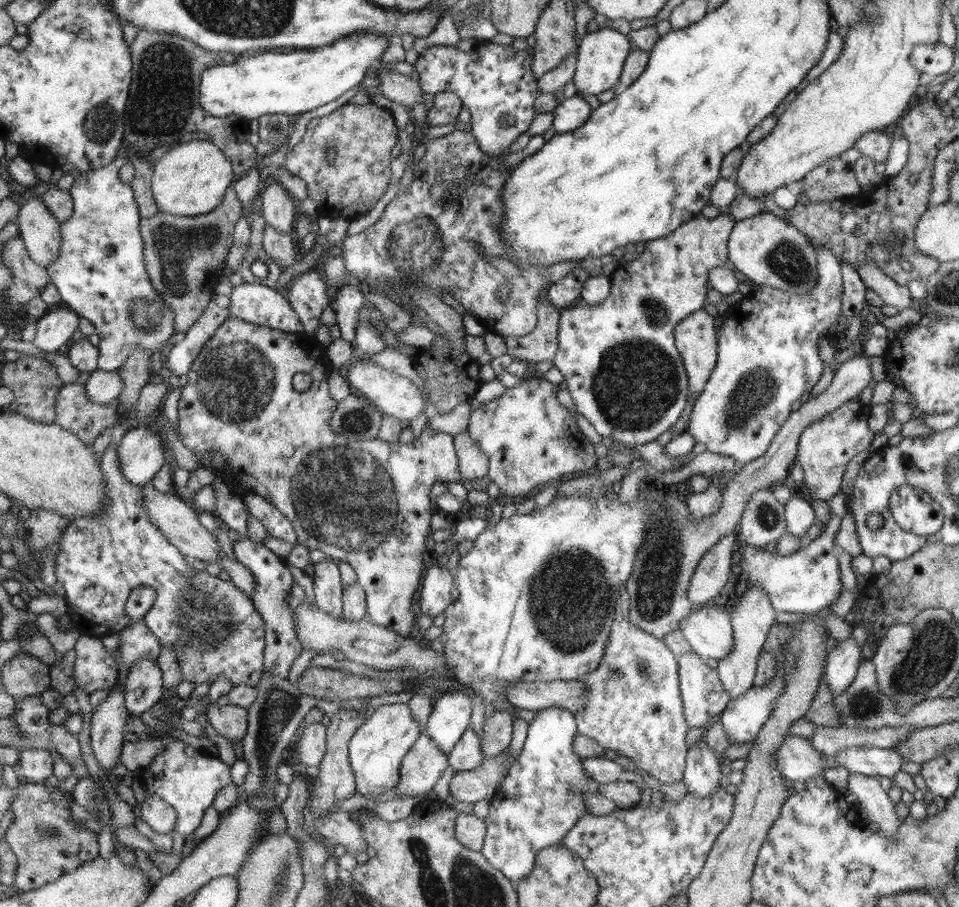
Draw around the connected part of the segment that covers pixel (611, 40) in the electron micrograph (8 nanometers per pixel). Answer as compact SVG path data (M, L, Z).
M602 25L596 32L590 32L579 41L575 75L573 81L578 92L584 94L600 94L612 87L616 87L622 74L625 58L630 54L630 40L626 35Z

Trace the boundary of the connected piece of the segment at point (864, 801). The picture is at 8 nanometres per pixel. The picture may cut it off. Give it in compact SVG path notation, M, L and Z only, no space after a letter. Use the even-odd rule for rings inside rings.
M850 773L847 790L856 796L857 805L870 818L867 823L875 822L878 825L876 831L880 831L887 839L897 833L902 819L896 815L895 803L882 789L877 777Z

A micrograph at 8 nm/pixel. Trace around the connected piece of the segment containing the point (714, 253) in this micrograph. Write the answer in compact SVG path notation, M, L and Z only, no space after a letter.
M720 213L714 218L707 218L702 214L696 215L688 222L681 224L672 234L656 240L646 241L645 250L639 254L638 258L619 264L617 269L610 275L610 292L600 304L590 306L580 298L572 306L559 311L558 350L551 361L554 363L554 367L564 375L566 386L568 386L568 393L570 393L570 396L574 400L578 414L588 420L601 437L610 437L615 442L628 445L628 447L653 442L657 441L661 435L664 435L664 432L670 430L680 418L687 405L687 398L689 396L688 378L683 366L682 357L675 345L673 330L680 320L685 316L690 316L692 312L702 309L704 302L707 302L706 293L708 292L708 288L706 284L709 281L709 272L717 266L723 266L724 262L728 260L727 244L734 225L735 220L731 217L730 213Z

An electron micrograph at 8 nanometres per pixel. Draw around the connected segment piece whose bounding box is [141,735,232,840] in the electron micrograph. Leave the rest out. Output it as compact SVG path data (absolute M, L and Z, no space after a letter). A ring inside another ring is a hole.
M160 735L158 739L161 739L165 749L141 772L144 792L147 796L157 796L174 807L177 814L174 834L179 832L186 840L200 826L204 812L212 806L218 790L232 783L231 766L219 757L204 754L175 737Z

